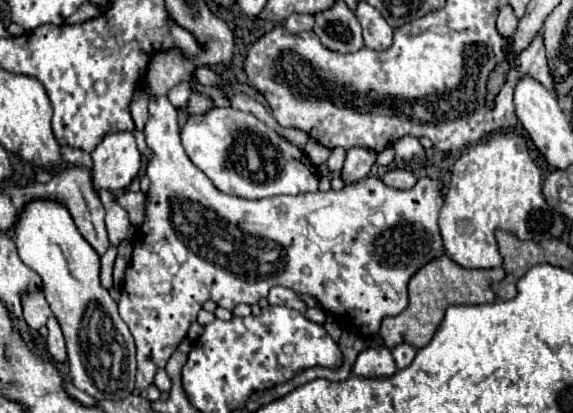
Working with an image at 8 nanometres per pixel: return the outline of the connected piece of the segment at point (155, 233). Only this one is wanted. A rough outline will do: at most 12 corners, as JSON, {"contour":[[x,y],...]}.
{"contour":[[150,98],[120,316],[146,390],[206,300],[366,338],[444,254],[440,178],[244,200]]}

